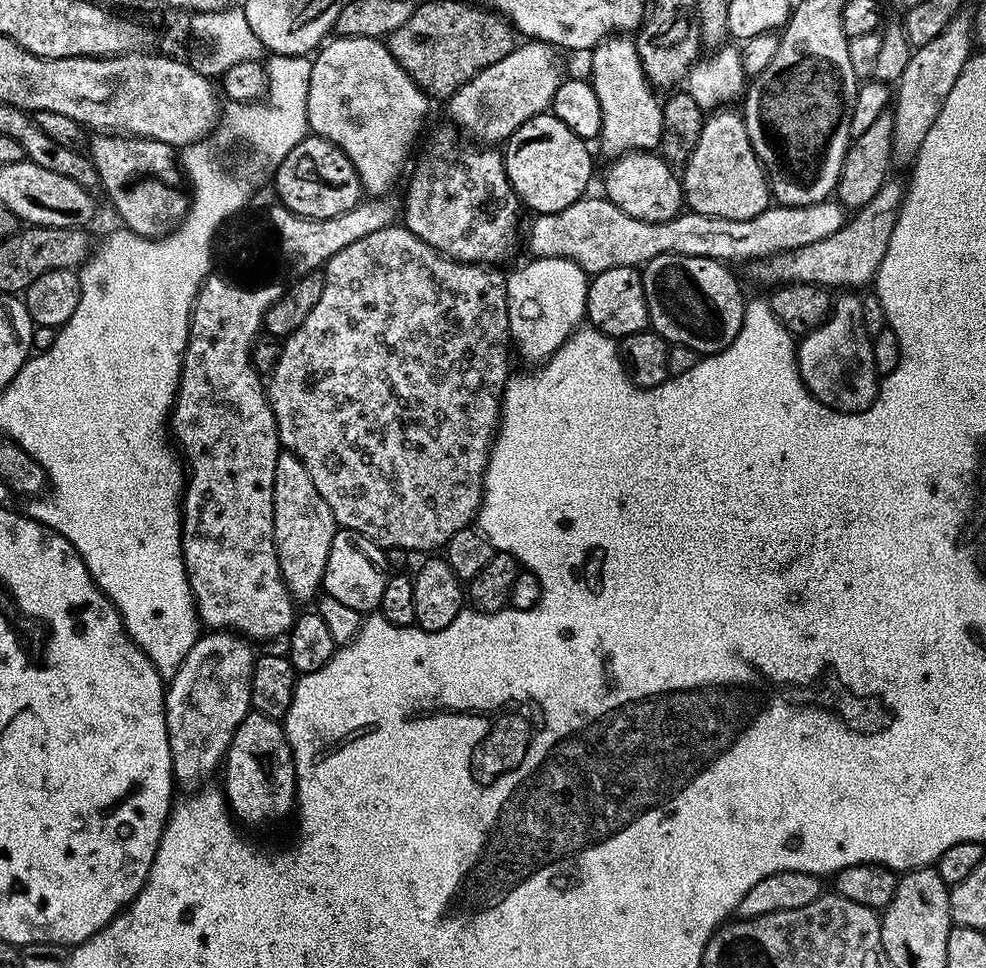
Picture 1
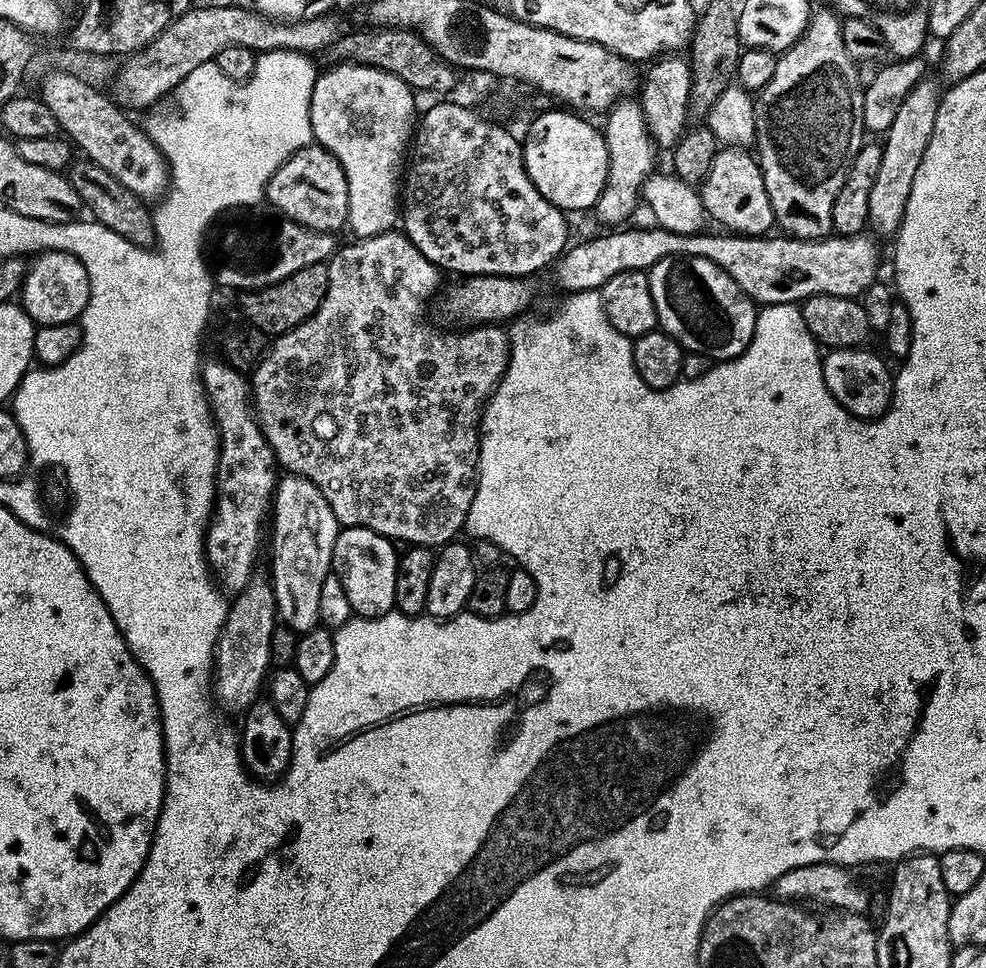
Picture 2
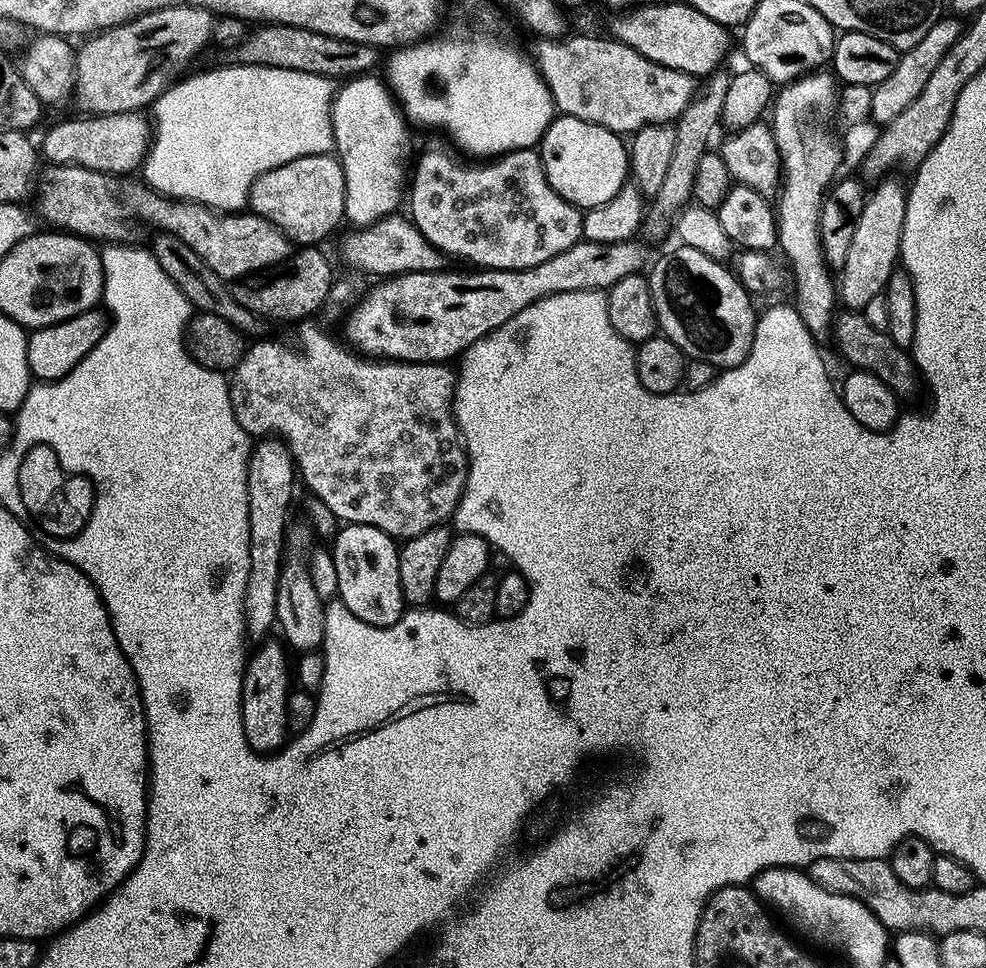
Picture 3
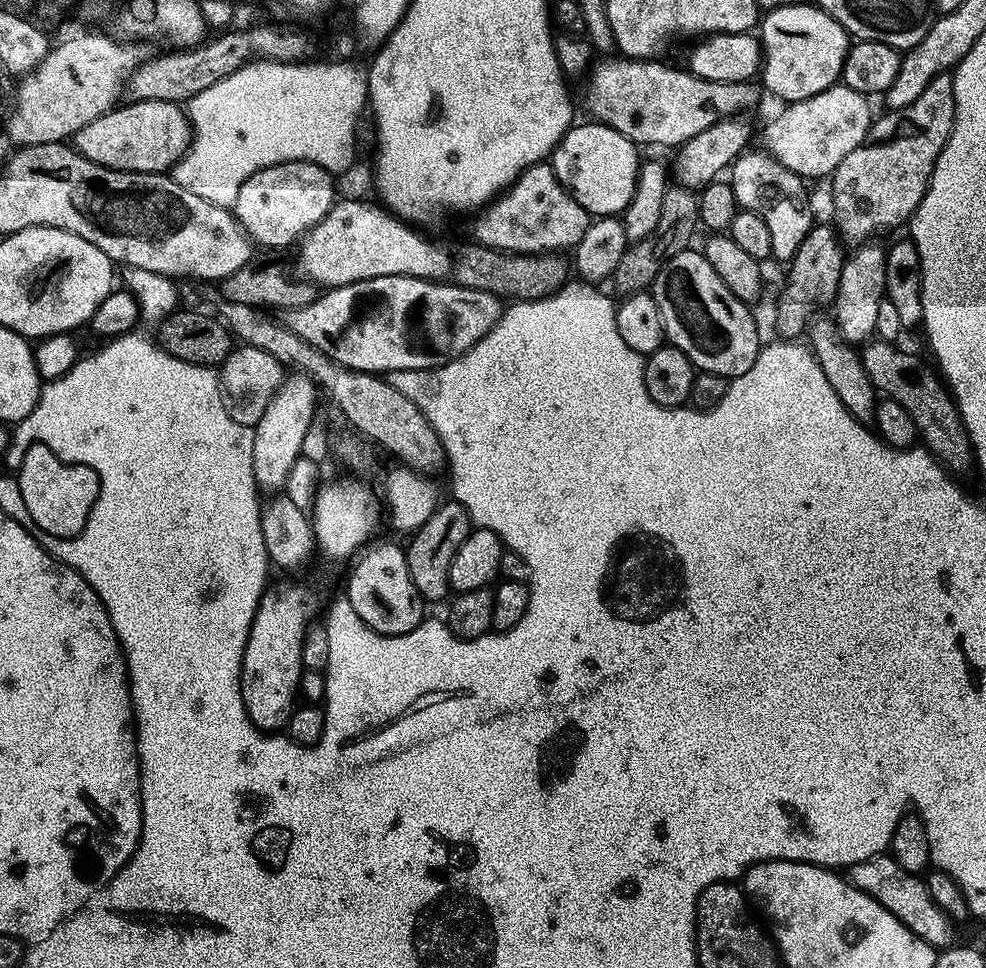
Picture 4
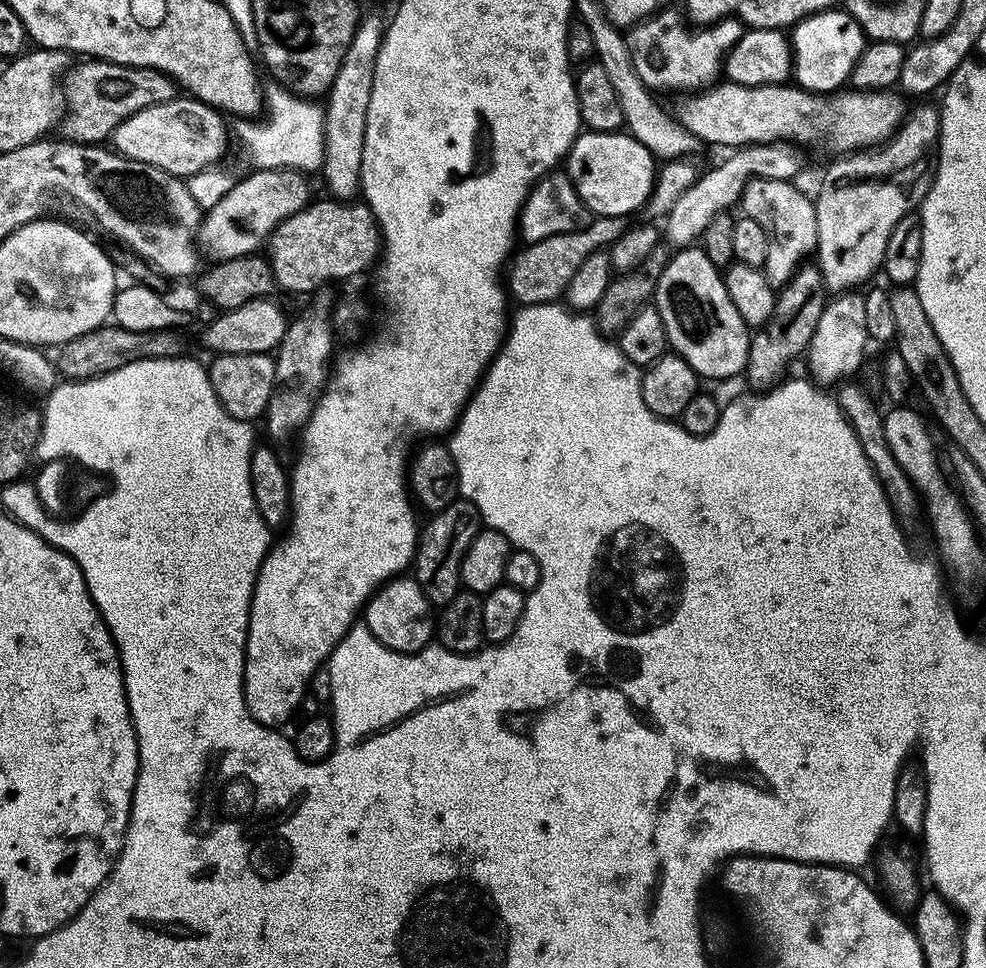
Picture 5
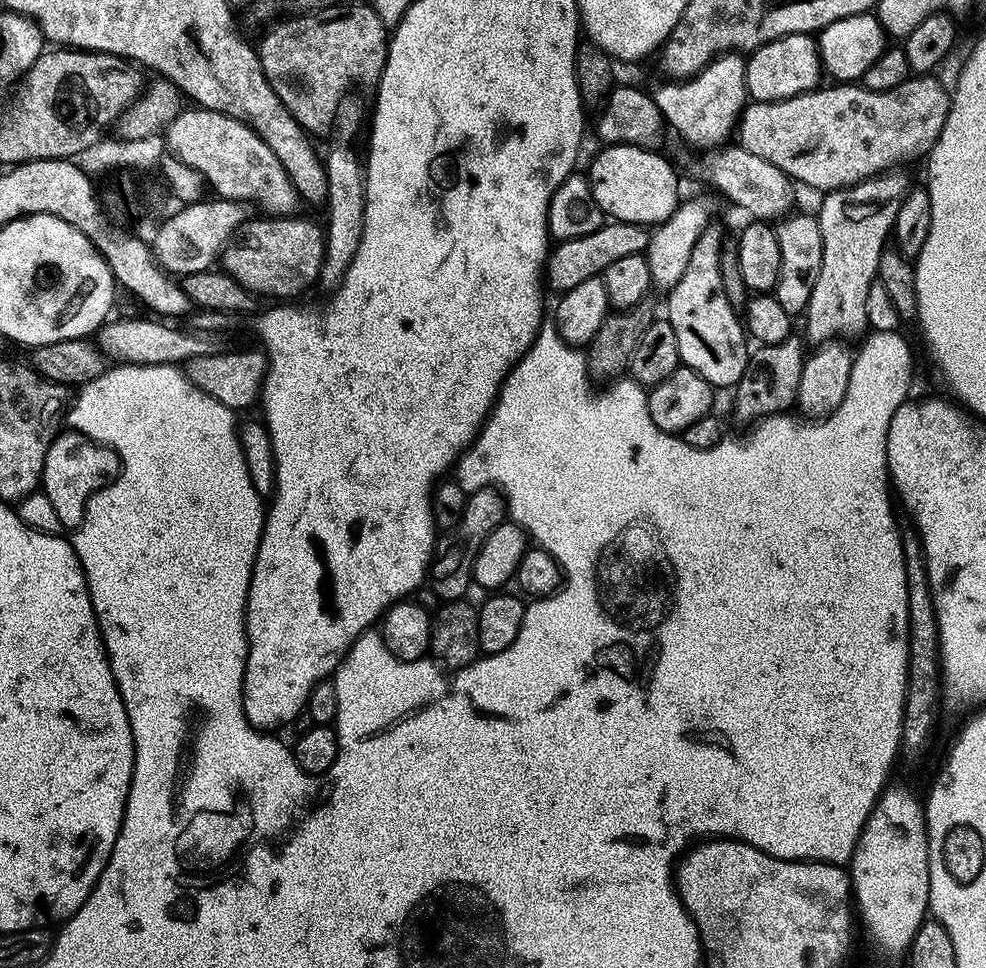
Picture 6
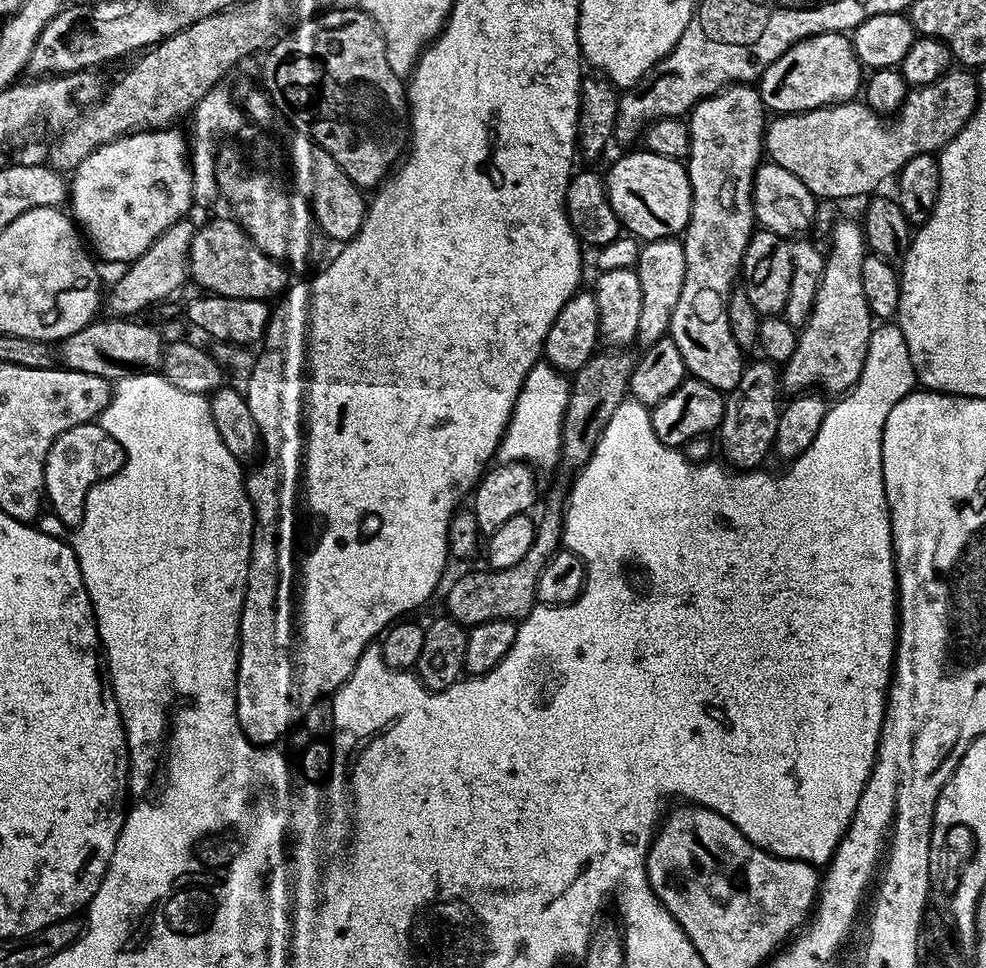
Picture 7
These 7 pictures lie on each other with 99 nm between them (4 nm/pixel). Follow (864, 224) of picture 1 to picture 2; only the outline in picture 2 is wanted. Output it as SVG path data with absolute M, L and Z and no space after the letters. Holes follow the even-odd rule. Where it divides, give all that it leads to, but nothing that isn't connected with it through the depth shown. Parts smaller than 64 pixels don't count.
M659 226L653 227L654 230L626 229L612 230L606 236L590 238L565 249L552 268L554 280L564 289L562 291L568 294L597 291L616 274L626 270L647 271L662 258L673 255L706 258L714 262L714 266L726 270L726 274L738 282L745 296L760 306L799 305L812 296L822 294L860 298L868 287L877 283L876 267L880 264L880 252L876 249L877 241L868 234L829 234L822 240L795 240L783 234L704 236L699 233L674 234Z

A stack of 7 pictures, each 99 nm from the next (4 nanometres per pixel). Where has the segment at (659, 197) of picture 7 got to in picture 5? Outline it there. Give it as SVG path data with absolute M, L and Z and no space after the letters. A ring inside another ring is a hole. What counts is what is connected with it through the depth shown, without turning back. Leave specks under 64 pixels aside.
M581 131L572 144L571 150L566 157L566 173L572 180L573 188L579 194L582 202L592 214L599 216L631 217L631 212L638 213L648 203L656 186L658 164L650 150L642 146L627 131L593 132Z

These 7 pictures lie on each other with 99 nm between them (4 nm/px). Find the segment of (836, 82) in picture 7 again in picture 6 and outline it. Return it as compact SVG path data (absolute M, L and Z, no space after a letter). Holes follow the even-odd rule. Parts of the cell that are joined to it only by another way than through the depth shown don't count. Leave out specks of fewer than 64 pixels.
M795 32L766 42L750 53L744 66L748 95L753 101L785 100L813 91L821 83L820 76L822 77L820 50L817 41L806 32Z

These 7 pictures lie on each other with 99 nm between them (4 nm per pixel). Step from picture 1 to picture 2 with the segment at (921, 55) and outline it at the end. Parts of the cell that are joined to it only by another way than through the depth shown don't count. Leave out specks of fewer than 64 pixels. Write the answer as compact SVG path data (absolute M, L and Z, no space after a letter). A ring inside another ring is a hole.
M921 78L912 87L910 94L902 98L898 106L898 114L894 114L894 122L890 122L888 131L882 136L882 163L878 165L874 186L870 186L867 222L867 227L873 228L871 231L877 237L895 237L900 228L906 202L910 198L910 186L914 186L914 174L918 174L922 154L926 154L926 142L930 142L930 134L934 134L934 122L938 114L942 88L939 83L936 85L934 81L928 79Z

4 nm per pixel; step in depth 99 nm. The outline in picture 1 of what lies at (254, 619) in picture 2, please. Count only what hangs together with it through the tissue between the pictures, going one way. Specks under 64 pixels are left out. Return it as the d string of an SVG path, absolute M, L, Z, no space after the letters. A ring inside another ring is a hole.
M208 630L191 641L186 658L170 678L164 693L164 713L166 730L172 755L172 775L175 783L184 790L196 790L212 776L212 771L221 767L228 755L228 747L236 733L236 727L253 711L252 675L256 666L257 649L252 648L245 637L231 630Z

